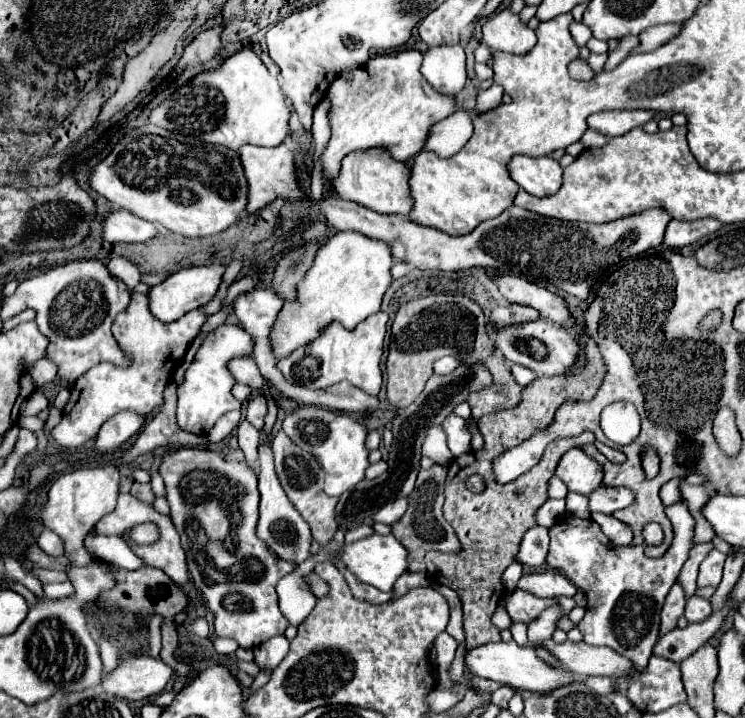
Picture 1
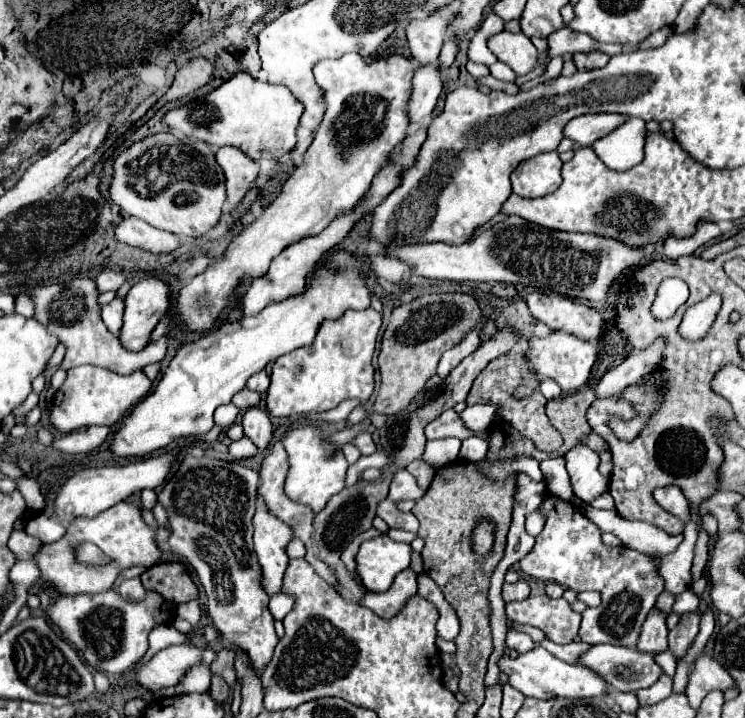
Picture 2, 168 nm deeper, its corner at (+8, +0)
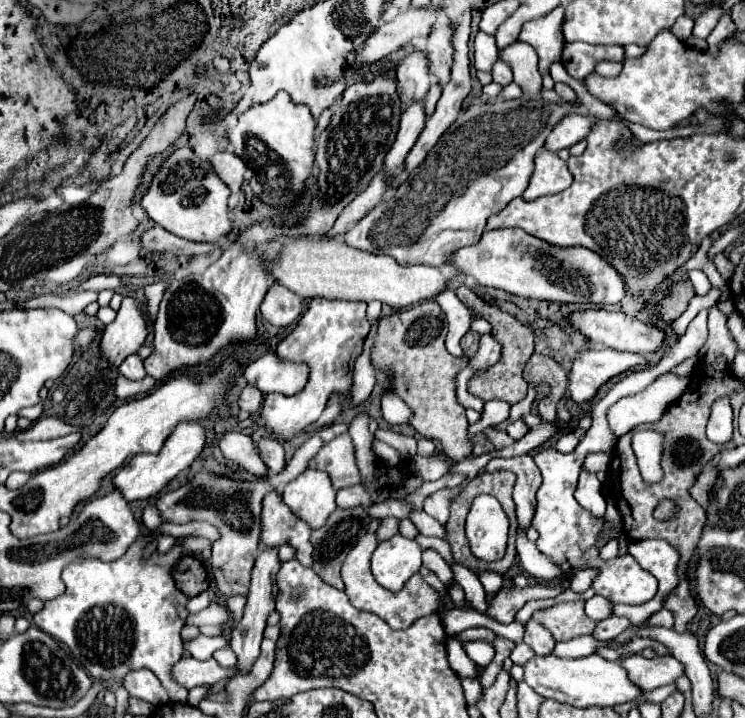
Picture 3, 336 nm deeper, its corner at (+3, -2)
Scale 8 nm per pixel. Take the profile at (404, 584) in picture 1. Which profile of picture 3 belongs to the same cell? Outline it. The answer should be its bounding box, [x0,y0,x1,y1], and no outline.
[310,507,370,591]

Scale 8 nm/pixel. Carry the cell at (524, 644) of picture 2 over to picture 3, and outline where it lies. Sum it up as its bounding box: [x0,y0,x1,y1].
[510,643,534,667]

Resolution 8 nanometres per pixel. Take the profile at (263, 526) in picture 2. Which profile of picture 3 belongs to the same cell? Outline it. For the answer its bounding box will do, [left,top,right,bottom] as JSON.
[230,549,280,671]

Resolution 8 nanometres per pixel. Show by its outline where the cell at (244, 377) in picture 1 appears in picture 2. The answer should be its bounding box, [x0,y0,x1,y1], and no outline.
[247,371,269,393]

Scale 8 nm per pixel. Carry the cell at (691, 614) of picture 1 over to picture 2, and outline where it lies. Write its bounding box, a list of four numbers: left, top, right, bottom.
[669,613,699,659]

